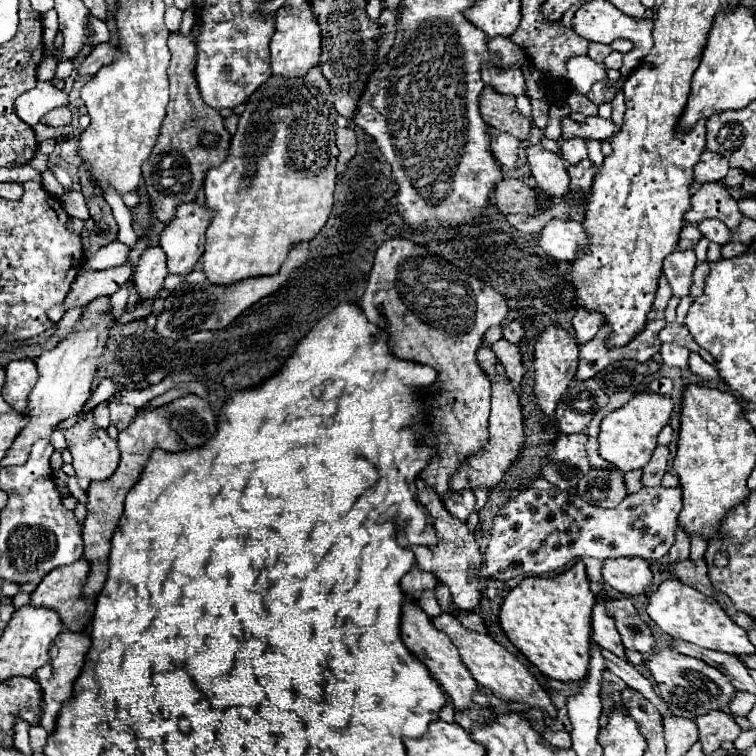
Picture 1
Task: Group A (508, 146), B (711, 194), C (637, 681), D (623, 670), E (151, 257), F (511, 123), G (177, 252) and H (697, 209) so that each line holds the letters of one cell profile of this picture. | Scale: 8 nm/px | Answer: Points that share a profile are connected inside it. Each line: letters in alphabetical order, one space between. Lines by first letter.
A
B H
C D
E
F
G

